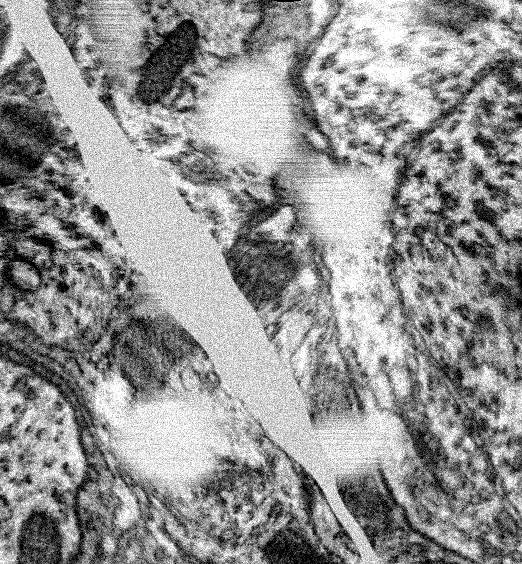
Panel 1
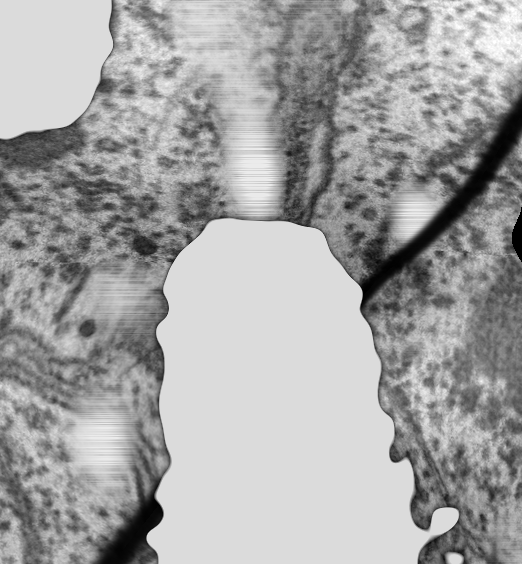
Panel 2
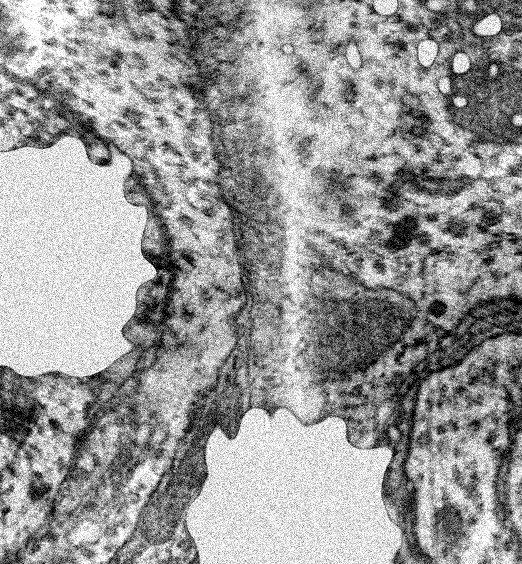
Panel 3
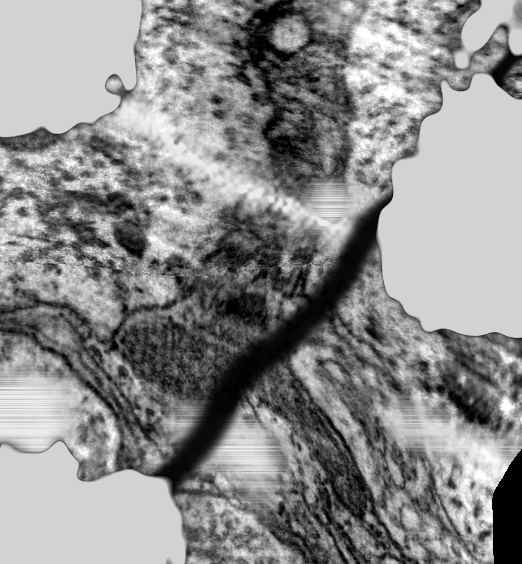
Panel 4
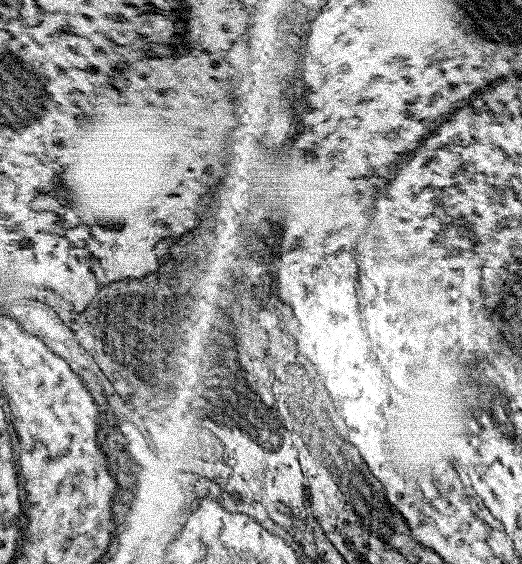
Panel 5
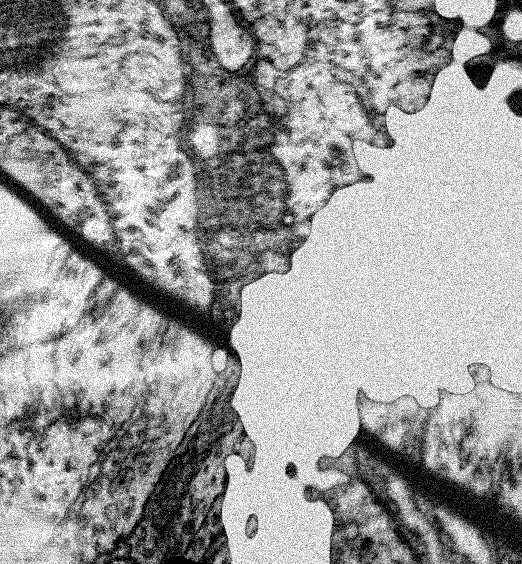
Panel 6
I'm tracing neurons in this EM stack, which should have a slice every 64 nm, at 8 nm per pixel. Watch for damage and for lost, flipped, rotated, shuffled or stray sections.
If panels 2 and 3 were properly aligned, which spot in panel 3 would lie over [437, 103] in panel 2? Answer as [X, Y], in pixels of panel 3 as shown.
[96, 81]

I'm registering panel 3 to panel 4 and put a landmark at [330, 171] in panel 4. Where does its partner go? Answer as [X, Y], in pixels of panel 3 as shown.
[237, 159]

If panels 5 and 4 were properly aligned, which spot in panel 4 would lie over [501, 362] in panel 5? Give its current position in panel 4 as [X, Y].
[498, 345]

